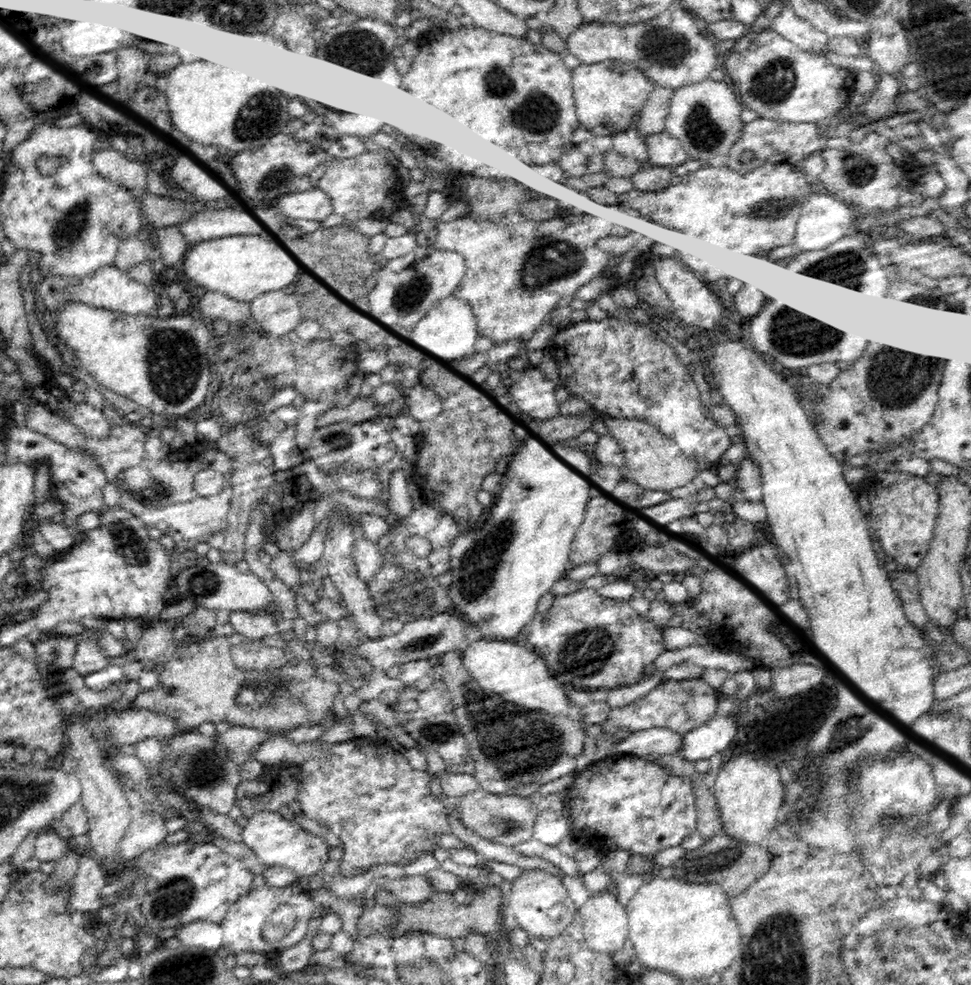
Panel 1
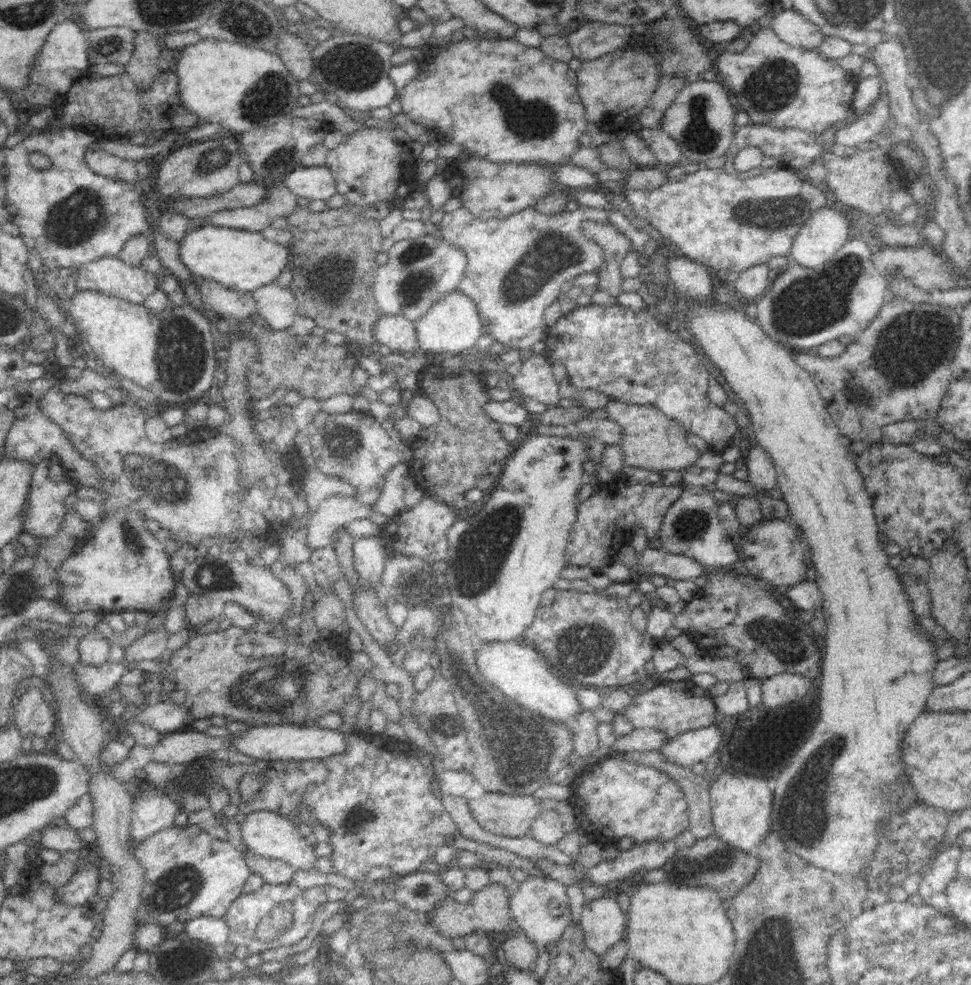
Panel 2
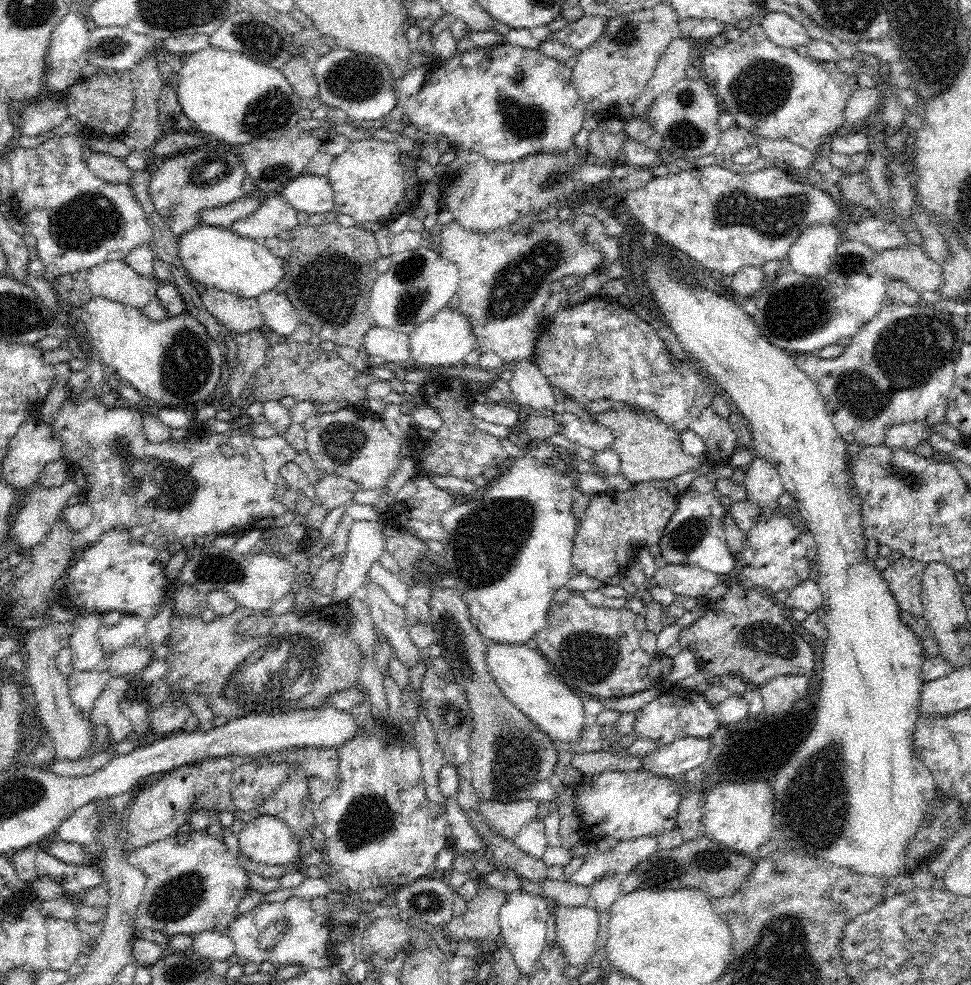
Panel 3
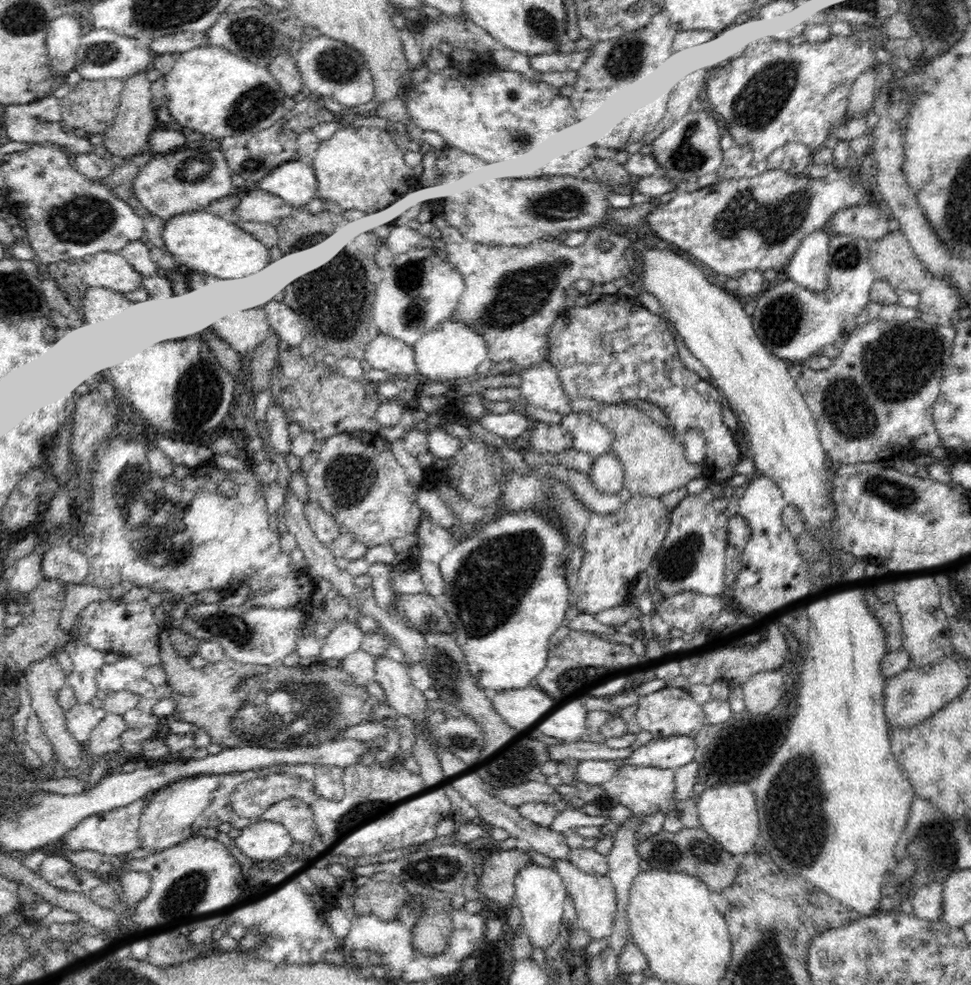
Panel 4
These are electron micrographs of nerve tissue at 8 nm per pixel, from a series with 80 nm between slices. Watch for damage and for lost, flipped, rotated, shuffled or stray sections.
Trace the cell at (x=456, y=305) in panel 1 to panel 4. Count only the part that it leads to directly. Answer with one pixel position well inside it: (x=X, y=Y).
(x=452, y=353)

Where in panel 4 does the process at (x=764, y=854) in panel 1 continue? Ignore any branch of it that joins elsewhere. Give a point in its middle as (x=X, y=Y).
(x=695, y=853)

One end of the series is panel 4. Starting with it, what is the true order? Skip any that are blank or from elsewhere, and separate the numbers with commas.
4, 3, 2, 1

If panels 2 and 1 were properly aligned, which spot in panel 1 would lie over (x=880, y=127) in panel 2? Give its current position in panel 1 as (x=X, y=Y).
(x=881, y=123)

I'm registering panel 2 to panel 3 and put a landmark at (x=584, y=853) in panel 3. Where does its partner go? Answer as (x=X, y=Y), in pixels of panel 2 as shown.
(x=603, y=849)

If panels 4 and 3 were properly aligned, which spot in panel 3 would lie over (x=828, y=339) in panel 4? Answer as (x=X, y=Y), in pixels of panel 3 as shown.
(x=836, y=330)

